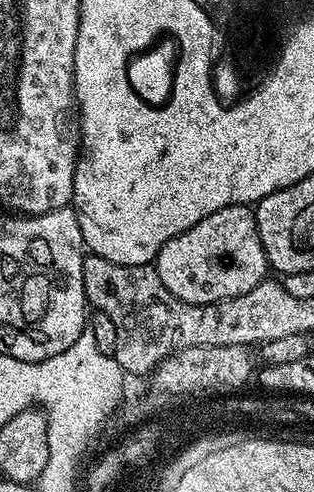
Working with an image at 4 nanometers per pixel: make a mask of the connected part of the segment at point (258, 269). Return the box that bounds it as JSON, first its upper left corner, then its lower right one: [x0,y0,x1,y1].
[153,205,269,304]

